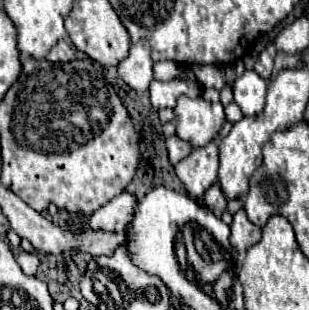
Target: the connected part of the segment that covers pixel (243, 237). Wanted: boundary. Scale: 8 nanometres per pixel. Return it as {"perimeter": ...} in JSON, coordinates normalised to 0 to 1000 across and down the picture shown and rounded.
{"perimeter":[[[773,677],[761,697],[754,697],[754,723],[748,723],[748,794],[773,813],[773,819],[793,819],[793,806],[819,787],[832,787],[845,768],[845,735],[825,729],[793,677]]]}

